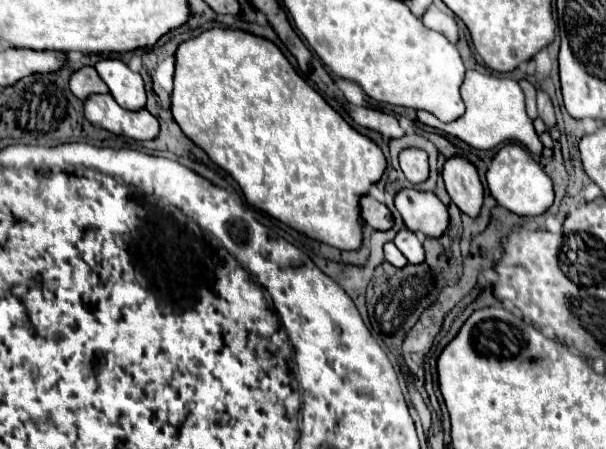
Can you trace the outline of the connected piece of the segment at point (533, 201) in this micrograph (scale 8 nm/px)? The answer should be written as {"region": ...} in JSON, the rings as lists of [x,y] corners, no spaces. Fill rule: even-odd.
{"region":[[[510,143],[504,145],[492,159],[488,173],[486,173],[486,183],[490,189],[490,195],[496,199],[498,205],[508,209],[510,213],[516,213],[520,217],[536,217],[542,215],[554,201],[554,191],[552,191],[552,181],[550,177],[542,171],[542,167],[526,153],[520,145]]]}

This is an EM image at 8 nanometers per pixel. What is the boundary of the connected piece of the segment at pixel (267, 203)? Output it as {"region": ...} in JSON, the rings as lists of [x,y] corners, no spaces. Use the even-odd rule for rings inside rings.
{"region":[[[210,29],[204,31],[202,35],[198,35],[196,39],[184,41],[178,51],[176,51],[176,75],[174,75],[174,91],[172,91],[172,117],[174,121],[180,125],[182,133],[196,143],[208,157],[210,161],[214,161],[218,167],[222,167],[242,189],[246,203],[254,209],[260,209],[264,213],[268,213],[270,217],[282,221],[284,225],[296,229],[298,233],[332,245],[340,251],[358,251],[362,247],[362,219],[360,219],[360,197],[364,197],[370,189],[370,185],[378,183],[384,169],[386,169],[386,157],[382,153],[382,149],[370,141],[368,137],[360,135],[358,131],[354,131],[322,97],[318,91],[314,91],[304,79],[300,79],[300,75],[292,69],[292,65],[288,63],[288,59],[280,53],[280,49],[270,43],[268,39],[250,35],[250,33],[242,33],[242,31],[234,31],[234,29]]]}

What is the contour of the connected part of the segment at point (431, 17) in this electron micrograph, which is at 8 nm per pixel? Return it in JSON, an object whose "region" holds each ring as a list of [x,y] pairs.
{"region":[[[428,9],[424,15],[422,15],[422,21],[428,29],[434,29],[438,33],[442,33],[444,37],[448,37],[448,41],[456,43],[458,41],[458,25],[452,17],[444,15],[442,11],[436,11],[436,9]]]}

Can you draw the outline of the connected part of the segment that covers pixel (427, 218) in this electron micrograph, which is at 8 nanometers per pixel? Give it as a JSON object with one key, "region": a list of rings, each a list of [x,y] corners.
{"region":[[[402,189],[396,199],[396,209],[404,219],[404,225],[426,237],[440,237],[448,229],[450,215],[446,205],[434,195],[416,189]]]}

